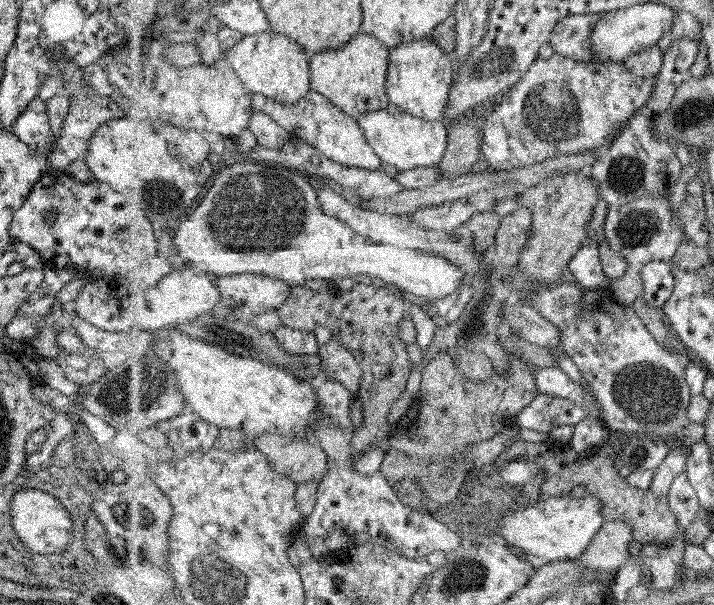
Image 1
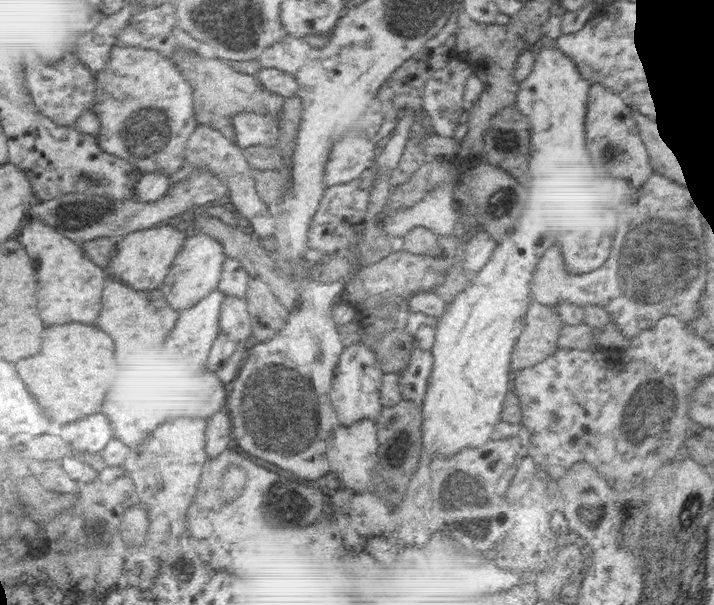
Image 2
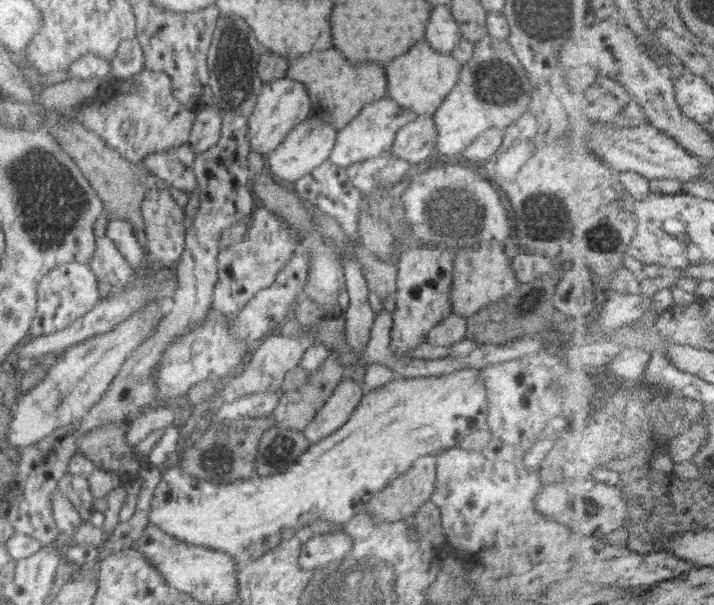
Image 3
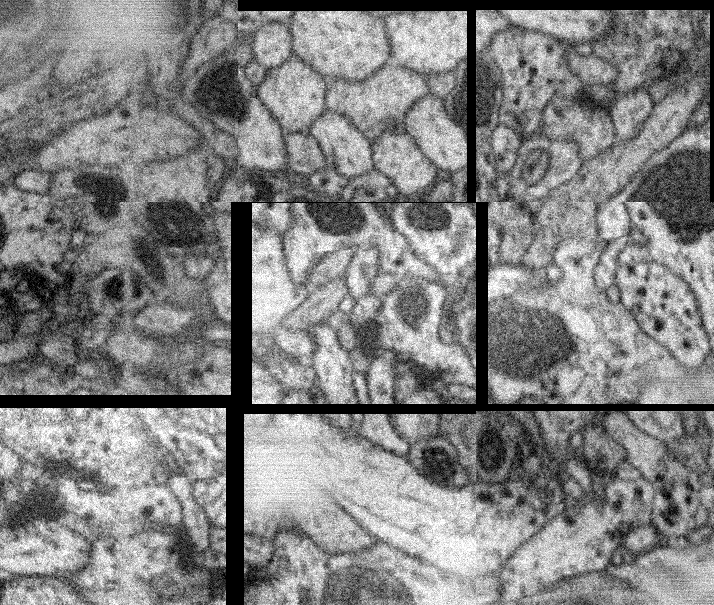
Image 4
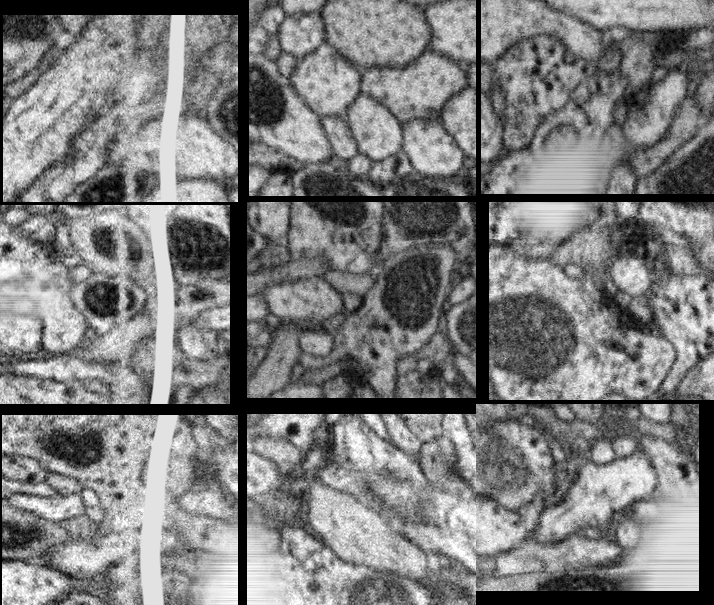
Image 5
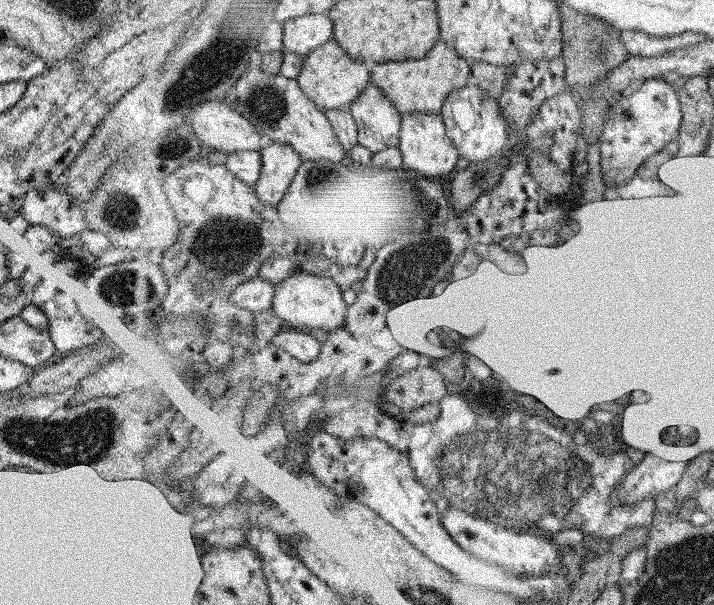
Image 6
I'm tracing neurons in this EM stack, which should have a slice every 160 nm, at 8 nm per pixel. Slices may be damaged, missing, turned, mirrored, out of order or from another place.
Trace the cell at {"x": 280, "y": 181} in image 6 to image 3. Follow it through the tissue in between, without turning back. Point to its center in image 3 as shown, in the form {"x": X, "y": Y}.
{"x": 481, "y": 275}

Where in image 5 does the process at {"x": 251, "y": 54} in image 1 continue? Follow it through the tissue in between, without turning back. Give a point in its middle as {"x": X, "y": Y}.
{"x": 331, "y": 84}

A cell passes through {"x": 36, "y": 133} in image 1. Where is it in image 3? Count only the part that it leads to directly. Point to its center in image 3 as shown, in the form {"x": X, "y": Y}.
{"x": 698, "y": 100}

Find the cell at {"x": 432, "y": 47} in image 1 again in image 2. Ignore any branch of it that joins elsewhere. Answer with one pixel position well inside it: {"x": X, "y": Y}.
{"x": 143, "y": 256}

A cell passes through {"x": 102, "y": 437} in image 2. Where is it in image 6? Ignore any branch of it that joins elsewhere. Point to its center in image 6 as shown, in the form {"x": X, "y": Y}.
{"x": 302, "y": 35}

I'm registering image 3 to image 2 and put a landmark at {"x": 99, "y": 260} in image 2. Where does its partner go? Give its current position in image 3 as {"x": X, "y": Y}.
{"x": 284, "y": 51}

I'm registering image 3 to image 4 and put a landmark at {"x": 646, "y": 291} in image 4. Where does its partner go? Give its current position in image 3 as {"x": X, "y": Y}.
{"x": 79, "y": 291}

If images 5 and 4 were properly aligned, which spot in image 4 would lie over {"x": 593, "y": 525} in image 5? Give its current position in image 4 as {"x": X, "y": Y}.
{"x": 597, "y": 546}

